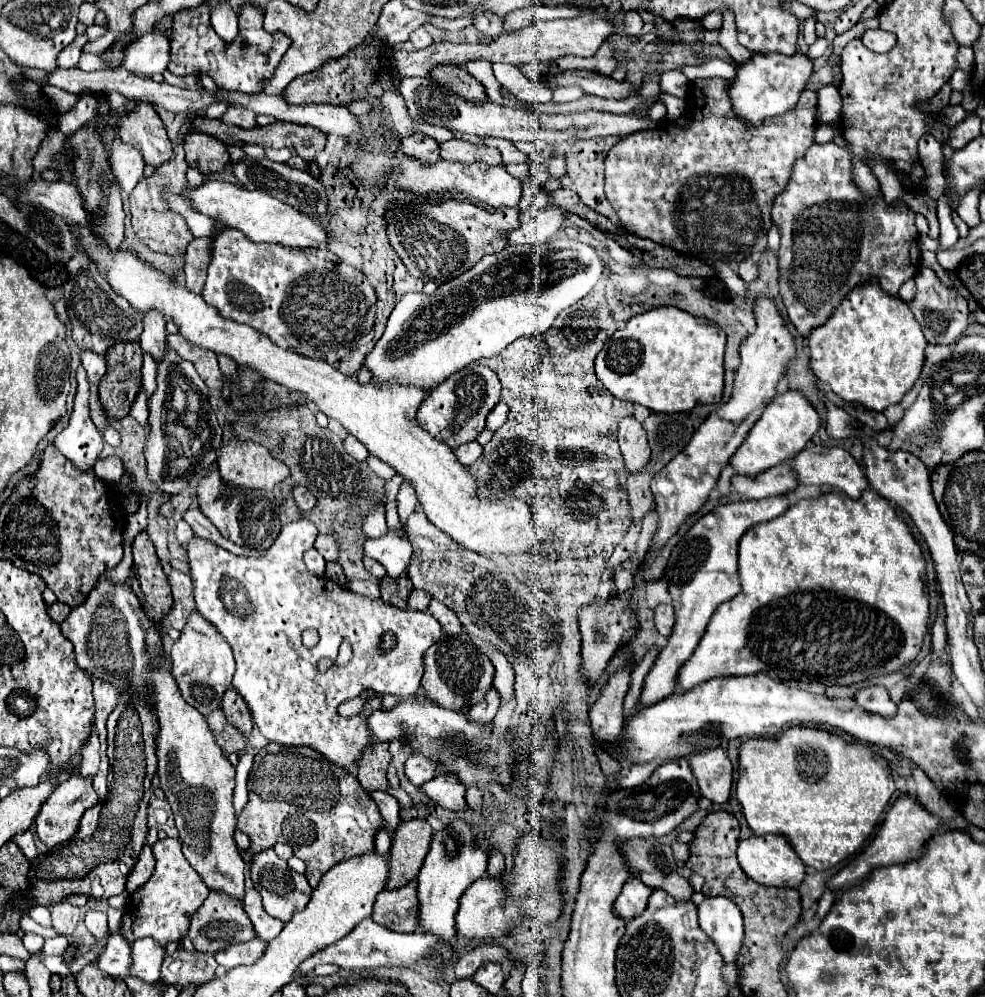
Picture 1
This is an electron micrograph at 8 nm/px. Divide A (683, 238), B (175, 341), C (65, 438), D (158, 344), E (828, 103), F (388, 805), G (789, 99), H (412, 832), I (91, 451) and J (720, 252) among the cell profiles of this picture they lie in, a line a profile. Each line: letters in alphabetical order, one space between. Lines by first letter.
A J
B
C I
D
E
F
G
H

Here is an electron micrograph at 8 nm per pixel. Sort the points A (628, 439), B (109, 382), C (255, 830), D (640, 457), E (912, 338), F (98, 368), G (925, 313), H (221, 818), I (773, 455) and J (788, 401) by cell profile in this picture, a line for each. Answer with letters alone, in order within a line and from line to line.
A D
B
C
E
F
G
H
I J

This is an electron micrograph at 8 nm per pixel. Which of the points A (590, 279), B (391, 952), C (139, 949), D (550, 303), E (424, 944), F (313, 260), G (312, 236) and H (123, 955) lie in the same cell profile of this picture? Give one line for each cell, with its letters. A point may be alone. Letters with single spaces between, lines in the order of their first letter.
A D
B E
C
F
G
H

